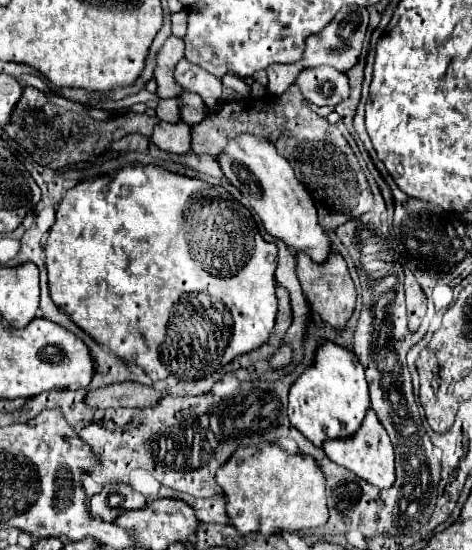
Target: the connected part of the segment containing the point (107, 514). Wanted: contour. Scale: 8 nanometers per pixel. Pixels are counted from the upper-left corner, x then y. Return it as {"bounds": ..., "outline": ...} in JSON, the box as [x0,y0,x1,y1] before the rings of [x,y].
{"bounds":[88,485,148,523],"outline":[[[106,485],[100,493],[92,495],[88,501],[90,515],[100,517],[108,523],[112,523],[120,513],[130,509],[142,509],[146,507],[148,499],[134,491],[130,485]]]}

